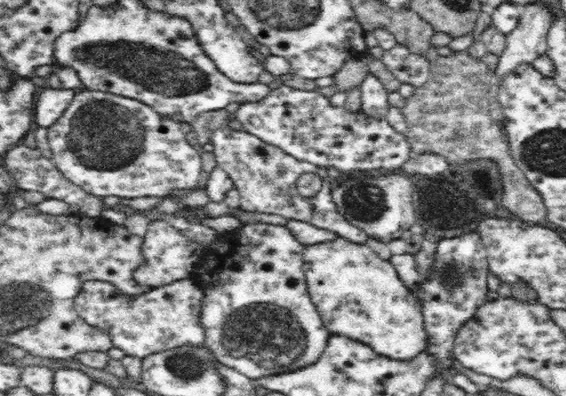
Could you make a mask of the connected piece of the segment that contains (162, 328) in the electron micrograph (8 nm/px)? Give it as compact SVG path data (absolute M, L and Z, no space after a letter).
M192 277L172 281L164 286L154 287L150 292L136 297L131 305L120 295L110 283L101 280L88 281L83 284L81 291L73 300L75 311L88 323L100 328L107 328L112 335L116 348L123 350L126 355L137 356L142 359L152 352L160 352L166 348L182 346L182 344L202 344L207 333L202 321L203 300L205 294L203 288Z

